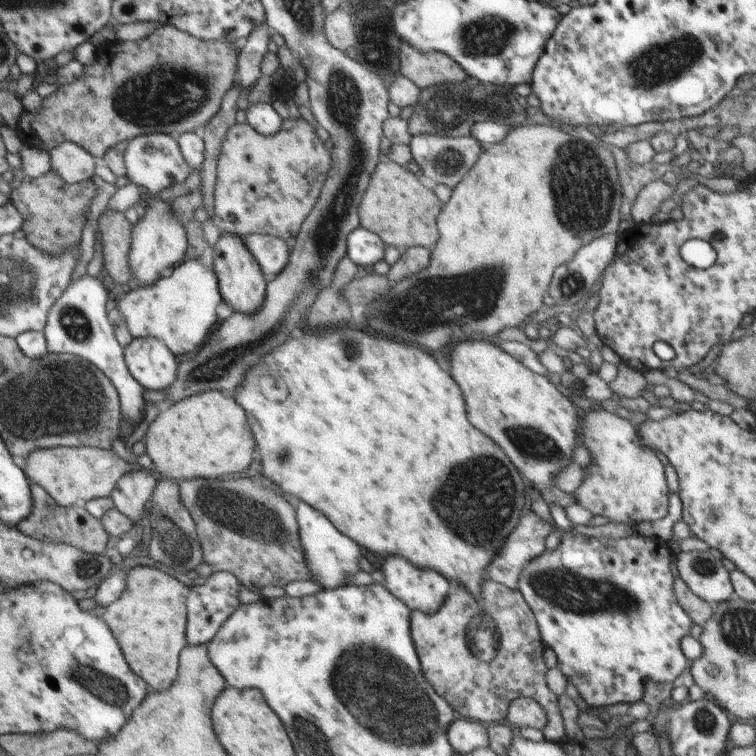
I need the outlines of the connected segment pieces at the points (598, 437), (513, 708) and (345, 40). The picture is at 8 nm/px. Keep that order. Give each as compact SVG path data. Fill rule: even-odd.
M601 407L586 411L581 418L581 438L584 446L591 454L591 463L584 468L584 479L575 496L578 504L590 510L593 516L606 516L610 522L630 524L633 528L644 521L655 521L666 516L669 509L668 488L665 477L665 466L662 465L656 453L644 447L634 426L627 419L618 417L615 413L608 412Z
M516 697L507 710L506 723L518 730L525 726L542 730L547 723L547 712L530 697Z
M339 9L325 16L324 34L334 48L346 52L356 44L356 30L350 13Z

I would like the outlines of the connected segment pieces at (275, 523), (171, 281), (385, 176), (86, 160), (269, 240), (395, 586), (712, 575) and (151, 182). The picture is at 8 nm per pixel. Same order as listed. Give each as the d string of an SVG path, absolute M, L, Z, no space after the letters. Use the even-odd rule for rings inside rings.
M249 476L246 479L190 479L180 482L179 485L181 486L179 494L182 498L181 504L191 514L191 517L195 522L194 526L197 532L195 538L200 538L200 541L194 542L196 544L202 544L201 548L204 548L204 552L206 552L206 556L208 556L208 562L212 562L212 564L222 564L222 566L214 566L214 570L230 570L230 572L235 574L236 578L241 582L241 586L243 585L250 590L261 590L264 586L268 585L276 585L284 588L292 581L311 580L311 575L305 566L303 552L301 551L299 543L298 525L295 511L293 510L294 508L292 508L292 506L282 496L278 496L276 492L262 487L262 485L257 482L257 478Z
M189 260L174 267L170 277L162 276L152 284L133 286L117 302L117 309L134 339L157 338L172 354L182 356L198 350L221 322L216 315L221 299L212 266L203 265L199 260Z
M382 159L372 173L358 214L360 226L380 236L386 247L432 250L439 237L437 218L442 207L434 191L422 184L416 175L394 161Z
M64 141L49 151L52 170L67 183L79 183L94 176L99 160L78 144Z
M261 233L245 236L243 241L260 265L267 280L272 280L283 271L291 253L291 242L286 242L274 235Z
M400 555L386 556L381 570L385 578L384 586L395 598L399 598L402 602L405 602L412 611L422 611L427 615L438 612L451 591L452 582L439 572L436 572L436 569L417 567L407 558Z
M716 549L707 552L680 552L674 555L680 578L688 588L711 605L729 601L735 590L729 571L722 564L724 555Z
M150 133L134 137L127 141L123 161L126 176L130 182L144 186L152 195L158 195L160 190L170 188L173 184L184 182L192 172L191 166L180 152L176 137L166 133Z

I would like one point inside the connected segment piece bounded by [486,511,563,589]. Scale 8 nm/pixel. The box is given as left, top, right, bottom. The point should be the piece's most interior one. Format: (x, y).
(526, 541)

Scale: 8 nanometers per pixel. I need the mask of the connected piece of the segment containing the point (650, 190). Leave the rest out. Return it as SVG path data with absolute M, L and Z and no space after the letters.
M662 179L652 181L644 187L635 200L632 207L632 216L636 225L646 222L650 223L652 216L658 212L658 206L664 200L671 198L674 187L664 183Z

